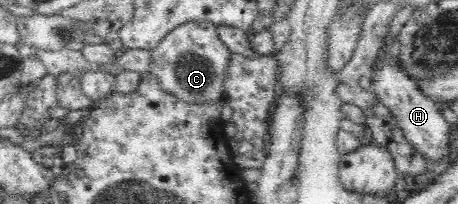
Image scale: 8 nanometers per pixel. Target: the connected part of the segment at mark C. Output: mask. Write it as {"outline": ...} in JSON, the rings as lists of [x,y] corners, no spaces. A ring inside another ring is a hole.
{"outline":[[[190,21],[169,32],[151,52],[151,64],[146,72],[158,79],[164,92],[188,104],[223,104],[227,68],[232,52],[220,40],[218,26],[209,21]]]}

